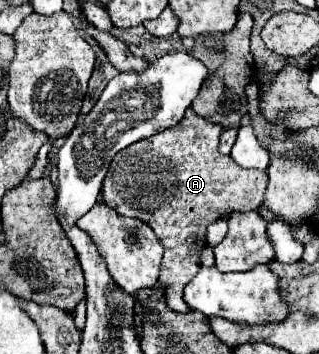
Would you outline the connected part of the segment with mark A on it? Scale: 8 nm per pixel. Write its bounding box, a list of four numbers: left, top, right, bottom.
[103,109,267,313]

